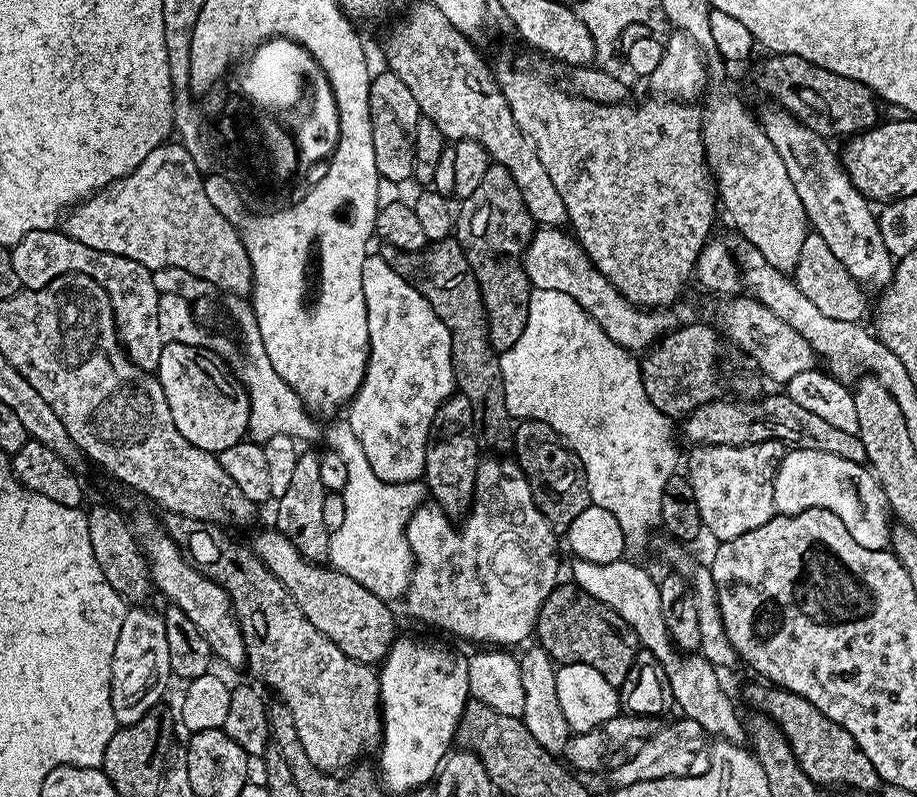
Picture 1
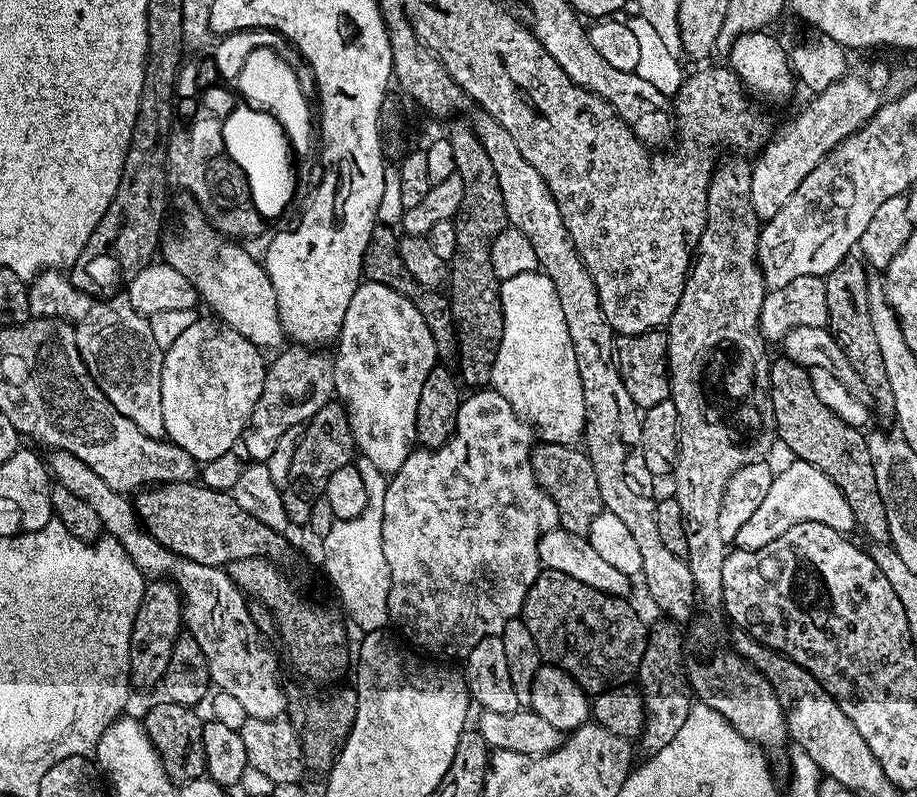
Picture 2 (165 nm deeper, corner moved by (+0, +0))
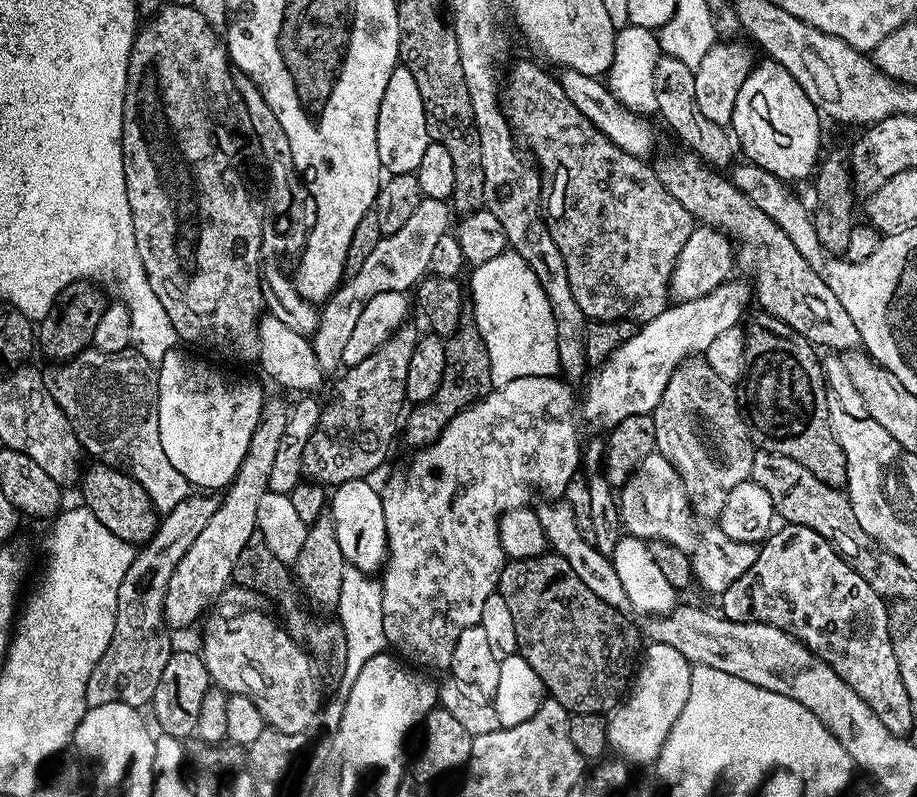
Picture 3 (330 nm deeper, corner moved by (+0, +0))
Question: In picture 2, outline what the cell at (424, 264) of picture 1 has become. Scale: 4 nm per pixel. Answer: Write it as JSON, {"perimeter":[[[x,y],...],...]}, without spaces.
{"perimeter":[[[377,222],[370,234],[370,242],[366,242],[366,250],[362,254],[360,271],[365,281],[378,282],[382,286],[390,286],[390,290],[403,292],[409,300],[414,301],[417,310],[419,310],[426,322],[426,326],[430,326],[430,334],[434,338],[436,355],[441,361],[451,362],[450,360],[455,361],[459,357],[460,347],[458,346],[456,330],[452,323],[452,310],[449,297],[431,288],[418,286],[418,282],[414,282],[409,278],[402,266],[397,233],[392,233],[384,225],[384,222]]]}

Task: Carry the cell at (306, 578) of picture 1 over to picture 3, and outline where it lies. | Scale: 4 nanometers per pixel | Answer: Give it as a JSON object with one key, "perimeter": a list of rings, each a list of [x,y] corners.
{"perimeter":[[[92,462],[92,465],[85,467],[82,472],[82,479],[78,488],[84,491],[83,503],[110,530],[110,534],[118,534],[127,544],[143,546],[148,539],[156,532],[158,516],[152,506],[152,499],[142,490],[140,483],[130,478],[117,468],[110,468],[106,464]]]}

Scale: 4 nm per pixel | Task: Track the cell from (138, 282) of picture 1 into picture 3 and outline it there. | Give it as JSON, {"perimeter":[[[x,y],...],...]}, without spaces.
{"perimeter":[[[89,346],[67,361],[64,368],[54,380],[54,395],[66,418],[72,421],[83,449],[99,463],[110,468],[117,468],[130,478],[137,480],[152,499],[153,509],[163,514],[174,510],[178,502],[182,502],[190,494],[190,485],[174,465],[166,458],[166,450],[162,450],[162,438],[158,438],[158,378],[153,361],[139,354],[106,353],[95,346]]]}

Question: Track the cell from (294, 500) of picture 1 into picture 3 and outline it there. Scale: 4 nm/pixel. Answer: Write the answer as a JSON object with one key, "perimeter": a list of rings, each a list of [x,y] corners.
{"perimeter":[[[405,322],[370,358],[362,358],[362,362],[345,367],[339,373],[336,393],[329,404],[321,407],[318,426],[314,434],[310,434],[310,442],[306,442],[306,451],[302,454],[307,479],[335,486],[353,475],[352,468],[360,468],[359,475],[368,478],[383,466],[392,448],[392,439],[398,436],[400,407],[406,404],[407,364],[417,339],[415,326]]]}

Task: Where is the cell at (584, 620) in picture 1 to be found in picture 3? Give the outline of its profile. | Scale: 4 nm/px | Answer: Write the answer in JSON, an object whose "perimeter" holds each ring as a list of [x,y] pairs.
{"perimeter":[[[545,554],[525,560],[508,560],[500,572],[498,591],[502,598],[506,598],[506,606],[510,606],[510,615],[514,617],[516,652],[530,662],[531,669],[538,674],[545,693],[551,699],[558,701],[569,714],[604,714],[621,703],[630,688],[634,661],[638,656],[636,643],[642,640],[641,633],[637,625],[635,628],[624,617],[621,609],[602,602],[602,598],[586,586],[586,582],[570,570],[566,558]]]}

